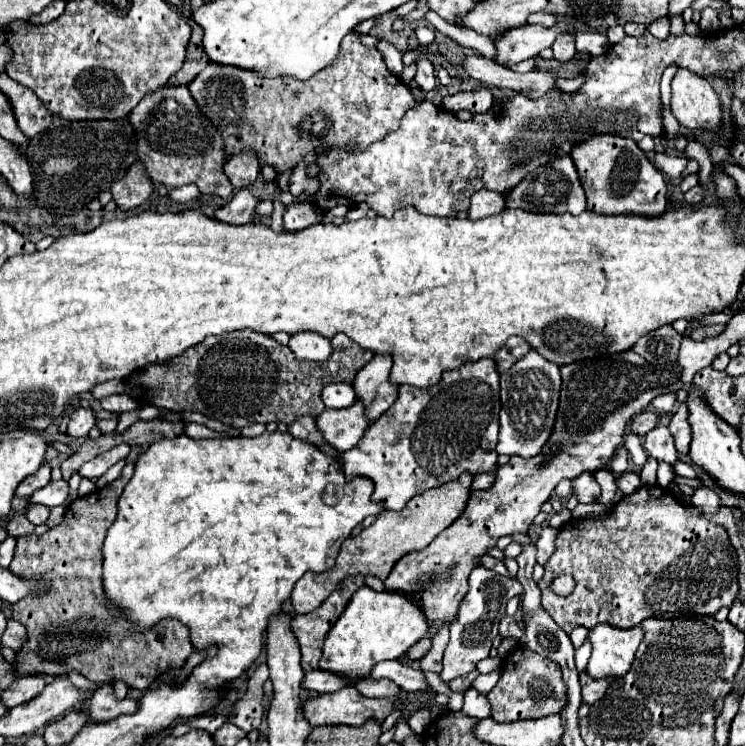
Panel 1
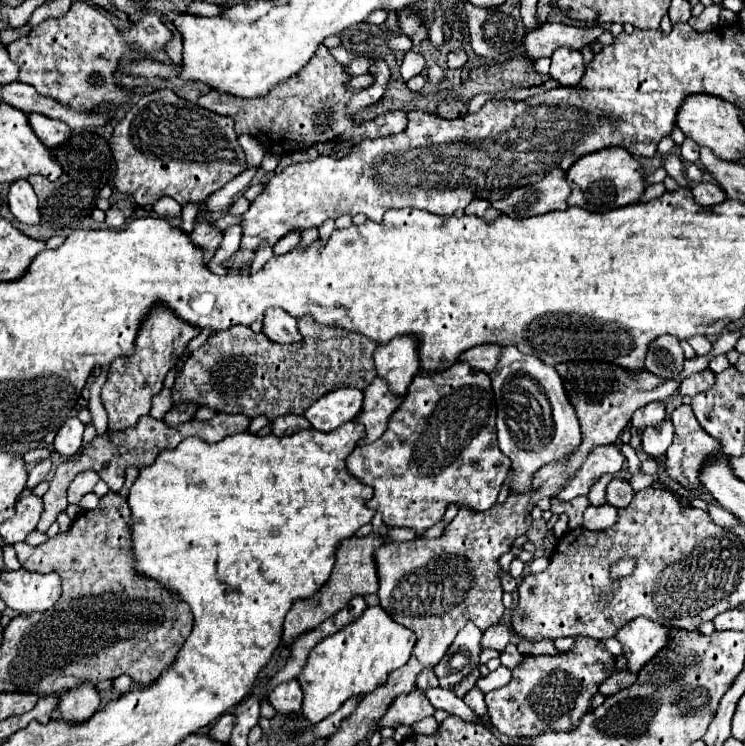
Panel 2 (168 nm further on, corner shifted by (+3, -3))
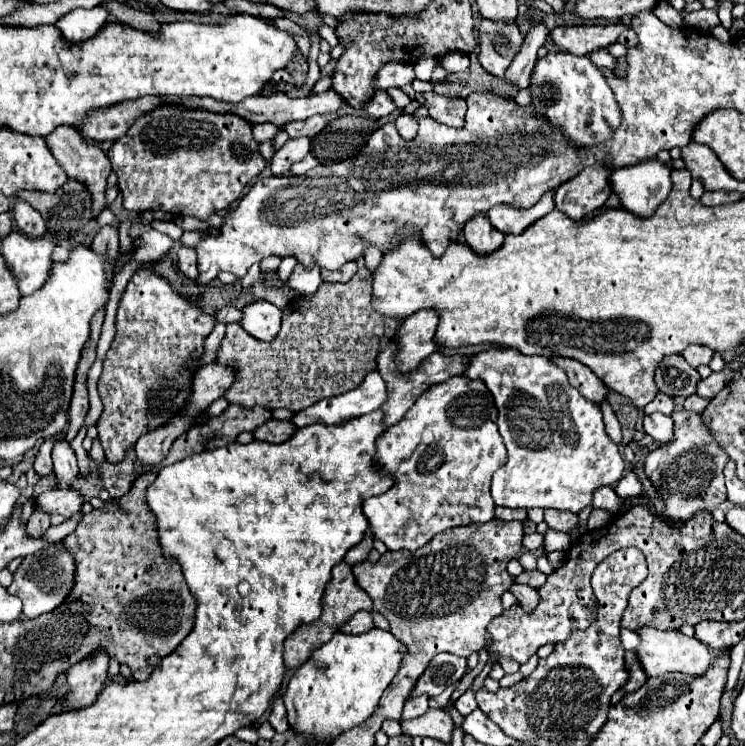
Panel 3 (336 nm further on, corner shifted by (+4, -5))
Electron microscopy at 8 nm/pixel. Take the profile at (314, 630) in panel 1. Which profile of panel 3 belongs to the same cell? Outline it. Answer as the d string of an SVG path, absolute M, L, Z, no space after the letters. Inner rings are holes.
M359 610L357 614L353 614L343 626L341 626L341 632L345 632L345 634L361 634L361 632L365 632L365 630L371 630L373 628L373 620L371 620L371 616L369 616L369 612L363 612L363 610Z

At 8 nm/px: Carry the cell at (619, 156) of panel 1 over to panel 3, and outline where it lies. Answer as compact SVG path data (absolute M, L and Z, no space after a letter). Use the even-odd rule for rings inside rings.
M597 162L585 168L555 190L555 208L573 220L581 220L599 210L611 196L611 172L613 168L607 166L607 162Z

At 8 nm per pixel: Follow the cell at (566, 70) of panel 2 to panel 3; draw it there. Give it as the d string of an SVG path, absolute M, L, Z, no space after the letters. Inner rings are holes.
M547 54L537 60L533 72L533 106L539 114L545 114L553 126L559 126L573 146L593 146L609 138L609 134L619 126L621 112L613 98L609 84L597 66L591 64L587 56L573 54Z

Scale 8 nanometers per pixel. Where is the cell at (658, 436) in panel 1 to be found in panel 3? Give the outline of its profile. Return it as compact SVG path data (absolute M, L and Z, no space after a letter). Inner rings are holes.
M651 414L643 418L643 430L655 442L667 444L673 438L673 418L665 414Z

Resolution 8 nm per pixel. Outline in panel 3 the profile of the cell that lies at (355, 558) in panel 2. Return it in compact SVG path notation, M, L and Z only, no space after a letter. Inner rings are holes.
M343 560L333 568L333 576L325 588L323 594L323 612L321 618L311 622L311 624L301 624L293 634L289 634L289 638L285 640L285 648L283 648L283 658L285 658L285 666L287 668L299 668L313 650L317 650L317 646L323 646L325 642L329 642L329 638L341 628L341 622L347 622L357 610L367 610L371 612L371 598L369 594L357 584L355 576L353 576L353 568Z

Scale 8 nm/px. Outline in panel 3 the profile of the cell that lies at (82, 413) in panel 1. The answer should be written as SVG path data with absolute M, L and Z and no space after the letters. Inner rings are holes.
M65 438L55 440L55 446L53 446L53 472L57 474L57 488L69 486L79 474L77 456L71 448L71 442L67 442Z

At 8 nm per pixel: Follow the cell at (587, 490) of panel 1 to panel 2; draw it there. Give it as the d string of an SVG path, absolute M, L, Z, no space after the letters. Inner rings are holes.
M578 496L570 502L560 502L556 498L552 498L552 514L566 514L568 516L568 526L574 530L578 526L582 526L582 514L588 508L588 498L586 496Z

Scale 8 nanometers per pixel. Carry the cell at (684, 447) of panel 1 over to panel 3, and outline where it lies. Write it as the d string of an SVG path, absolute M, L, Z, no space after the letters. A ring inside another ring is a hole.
M675 410L671 416L675 422L675 436L671 442L659 446L645 458L645 472L659 490L659 496L665 500L663 516L673 522L689 520L701 510L713 512L727 498L723 480L727 454L713 442L713 438L709 438L709 430L705 430L701 414Z

